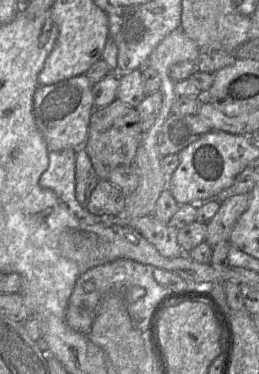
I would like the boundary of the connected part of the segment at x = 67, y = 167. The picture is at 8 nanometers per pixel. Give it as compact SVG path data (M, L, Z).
M74 149L50 151L48 156L48 168L39 179L41 187L53 190L76 217L83 219L88 224L116 217L93 215L78 202L75 194L76 153Z

